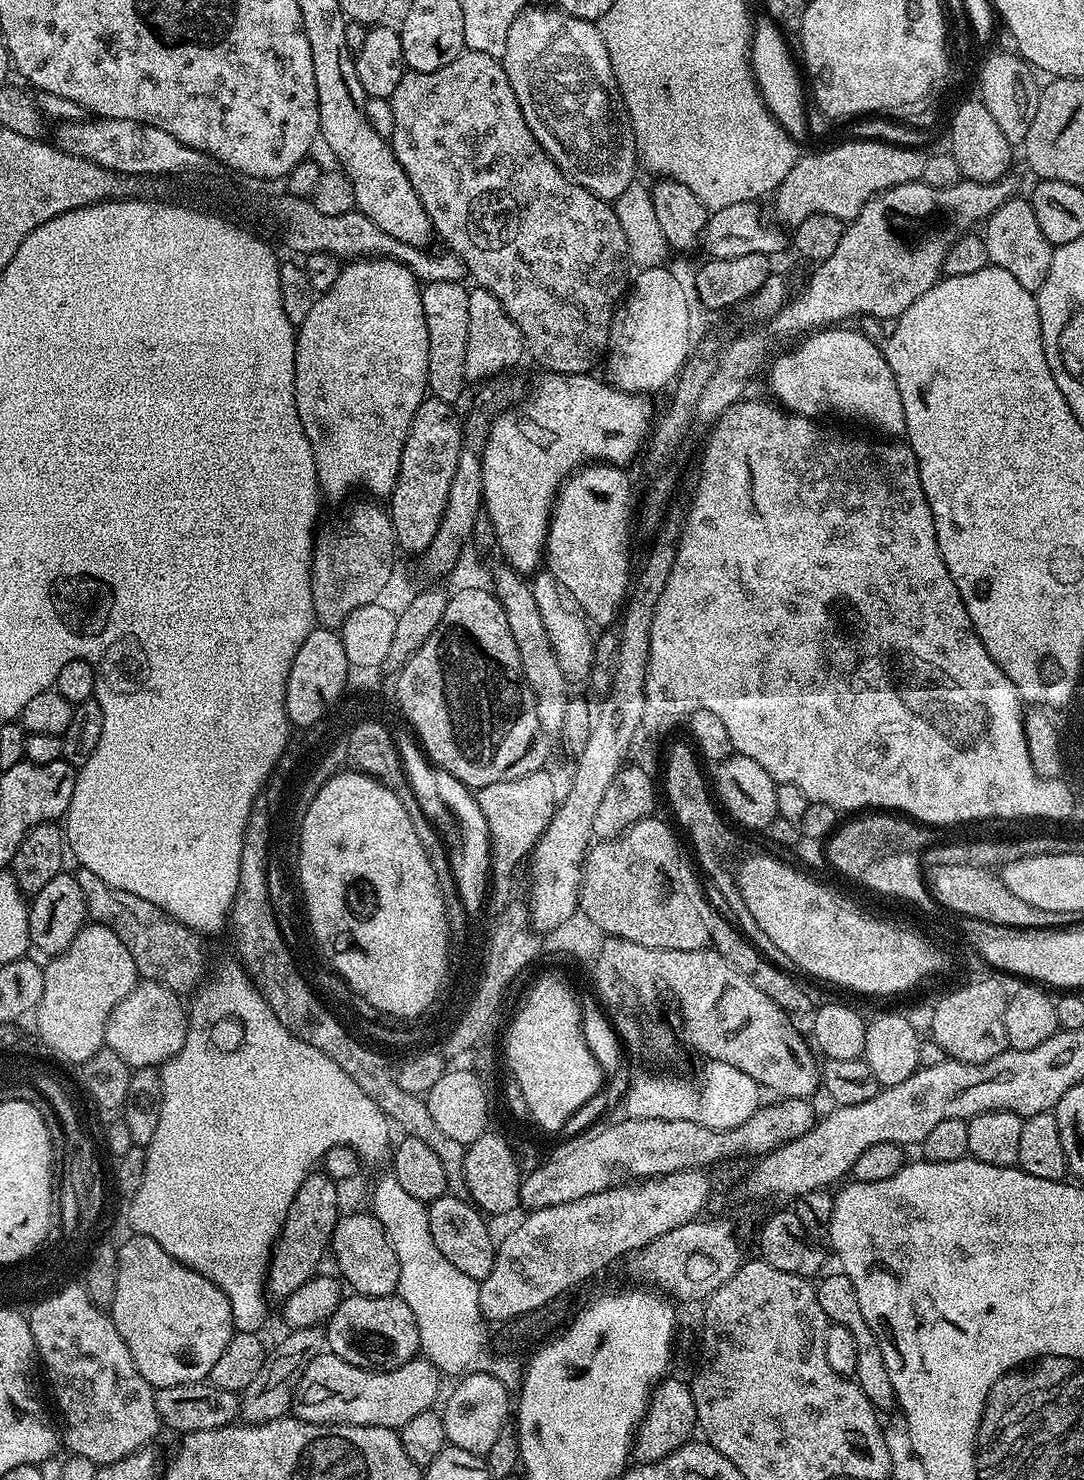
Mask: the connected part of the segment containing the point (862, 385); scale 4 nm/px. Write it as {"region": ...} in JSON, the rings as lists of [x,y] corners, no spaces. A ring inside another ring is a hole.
{"region":[[[852,326],[825,327],[805,335],[797,348],[777,355],[771,361],[772,373],[768,376],[775,399],[798,416],[824,418],[827,412],[837,412],[885,432],[885,437],[903,437],[906,414],[902,410],[902,394],[898,394],[898,382],[894,382],[881,345],[855,327],[848,327]]]}

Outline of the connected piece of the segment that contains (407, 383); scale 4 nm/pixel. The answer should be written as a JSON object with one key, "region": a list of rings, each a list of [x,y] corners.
{"region":[[[357,258],[345,263],[338,274],[338,282],[330,286],[330,290],[319,293],[315,297],[305,321],[298,325],[296,334],[296,357],[294,358],[294,402],[298,410],[300,425],[304,428],[306,438],[312,447],[316,463],[316,482],[325,497],[344,496],[351,484],[361,484],[368,492],[376,496],[391,497],[404,443],[410,430],[410,422],[414,422],[414,414],[418,406],[426,398],[428,392],[428,335],[426,334],[426,314],[422,314],[422,298],[420,297],[421,281],[405,264],[387,258]]]}

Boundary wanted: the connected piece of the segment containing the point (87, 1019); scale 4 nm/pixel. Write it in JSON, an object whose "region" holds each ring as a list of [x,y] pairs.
{"region":[[[88,922],[67,950],[51,957],[47,963],[42,998],[34,1013],[35,1031],[61,1053],[65,1065],[83,1066],[105,1047],[104,1031],[114,1006],[138,983],[134,958],[130,958],[130,950],[126,950],[114,930],[104,924]]]}

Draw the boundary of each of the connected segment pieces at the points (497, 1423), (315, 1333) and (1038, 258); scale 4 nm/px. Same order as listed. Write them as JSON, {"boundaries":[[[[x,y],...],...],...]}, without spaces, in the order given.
{"boundaries":[[[[471,1372],[468,1376],[459,1377],[455,1384],[456,1389],[453,1390],[448,1405],[442,1408],[446,1441],[451,1447],[470,1450],[470,1454],[485,1457],[490,1450],[490,1446],[493,1446],[494,1442],[497,1441],[499,1432],[509,1423],[510,1391],[506,1386],[502,1386],[502,1382],[498,1382],[498,1378],[494,1378],[485,1372]]],[[[323,1327],[294,1328],[287,1334],[289,1336],[273,1352],[271,1349],[262,1370],[258,1370],[254,1382],[250,1382],[250,1386],[246,1386],[246,1390],[240,1396],[240,1416],[249,1425],[265,1424],[293,1411],[292,1400],[296,1396],[296,1387],[302,1378],[304,1368],[314,1350],[323,1349],[326,1344],[326,1332]]],[[[1009,198],[988,217],[982,228],[982,239],[988,251],[989,261],[995,267],[1006,270],[1006,274],[1012,275],[1021,286],[1026,286],[1026,290],[1035,294],[1039,292],[1042,282],[1046,282],[1046,274],[1050,274],[1054,245],[1038,227],[1038,218],[1034,218],[1031,203],[1027,199],[1016,199]]]]}

